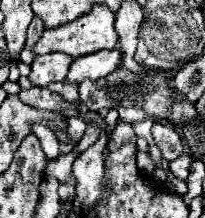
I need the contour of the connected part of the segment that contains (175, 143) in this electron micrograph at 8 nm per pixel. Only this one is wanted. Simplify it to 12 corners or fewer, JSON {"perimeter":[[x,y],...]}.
{"perimeter":[[154,123],[152,139],[166,161],[184,149],[170,125]]}

